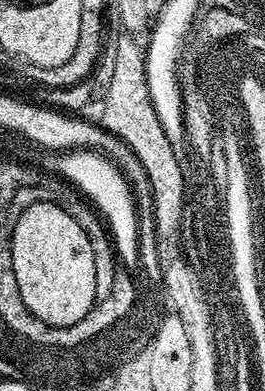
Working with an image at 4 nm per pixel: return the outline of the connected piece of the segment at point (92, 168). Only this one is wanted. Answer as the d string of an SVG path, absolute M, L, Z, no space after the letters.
M71 150L45 153L41 164L49 167L57 177L64 179L76 190L79 189L80 194L91 202L106 223L115 253L121 259L127 257L132 262L139 259L140 229L135 198L125 176L112 161L96 151Z

